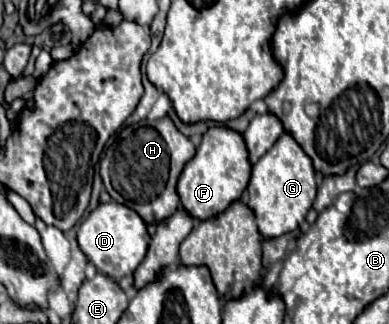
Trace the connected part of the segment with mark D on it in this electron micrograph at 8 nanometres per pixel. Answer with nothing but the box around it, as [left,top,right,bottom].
[77,202,149,280]

